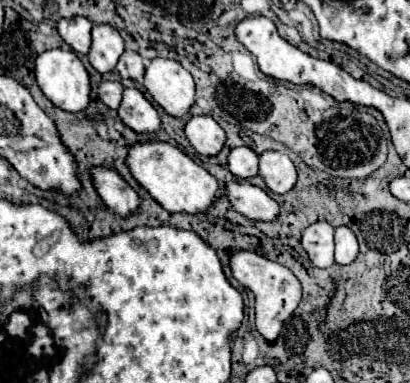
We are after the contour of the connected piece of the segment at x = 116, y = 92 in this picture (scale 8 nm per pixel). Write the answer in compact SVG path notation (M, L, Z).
M101 80L97 86L97 94L99 98L109 106L109 108L117 108L121 102L121 92L123 86L121 82L113 82L113 80Z

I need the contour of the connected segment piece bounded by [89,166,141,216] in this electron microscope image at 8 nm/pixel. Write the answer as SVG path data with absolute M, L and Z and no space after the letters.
M93 166L89 174L97 194L115 214L125 216L125 212L133 212L133 208L137 208L137 204L141 202L137 192L113 168Z

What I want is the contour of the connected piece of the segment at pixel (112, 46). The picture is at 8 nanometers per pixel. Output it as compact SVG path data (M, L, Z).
M95 24L93 26L91 48L89 48L87 58L97 72L101 72L101 74L111 72L123 50L125 50L123 38L115 28L111 28L109 24Z

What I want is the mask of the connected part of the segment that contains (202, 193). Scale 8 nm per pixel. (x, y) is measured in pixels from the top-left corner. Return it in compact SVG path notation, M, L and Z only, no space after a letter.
M159 140L135 142L127 146L125 164L131 176L167 210L167 212L203 212L217 198L217 180L199 164L195 164L177 146Z

